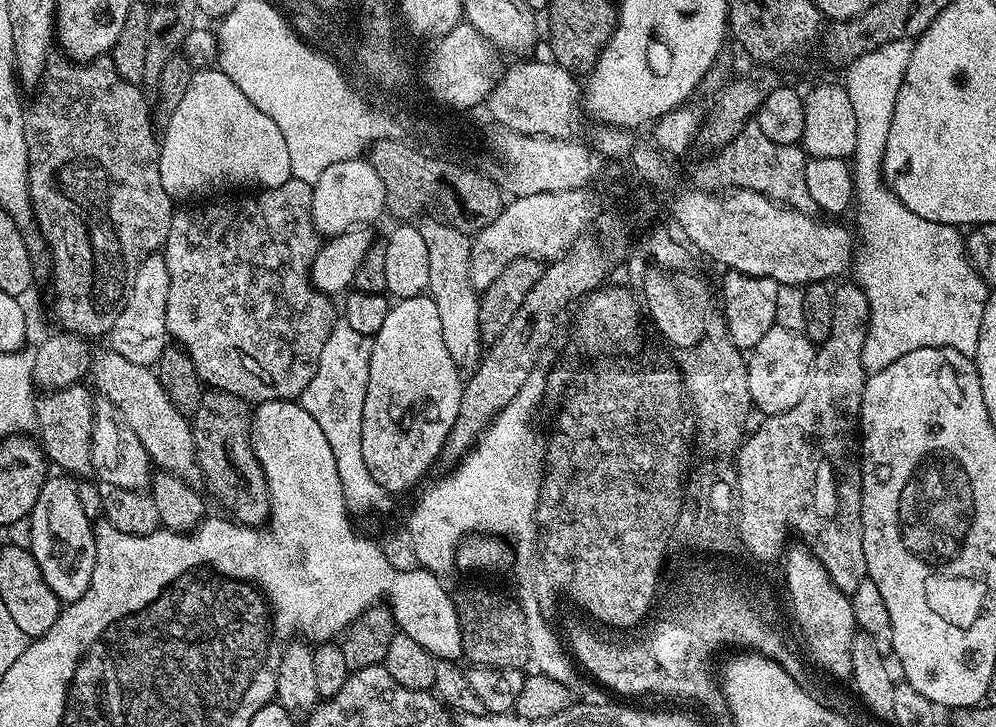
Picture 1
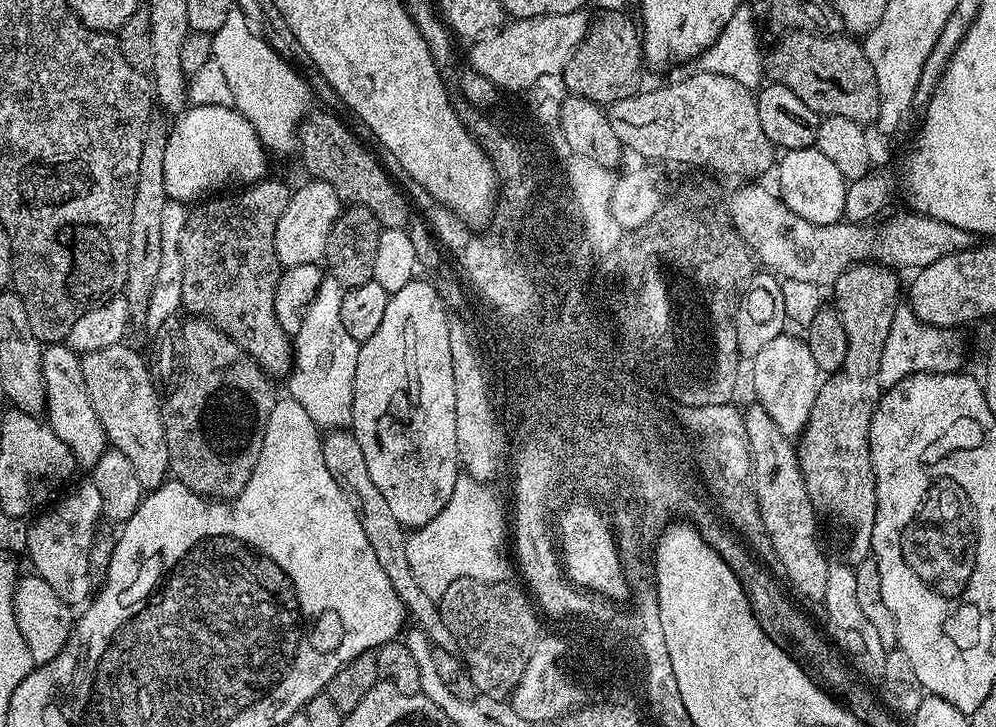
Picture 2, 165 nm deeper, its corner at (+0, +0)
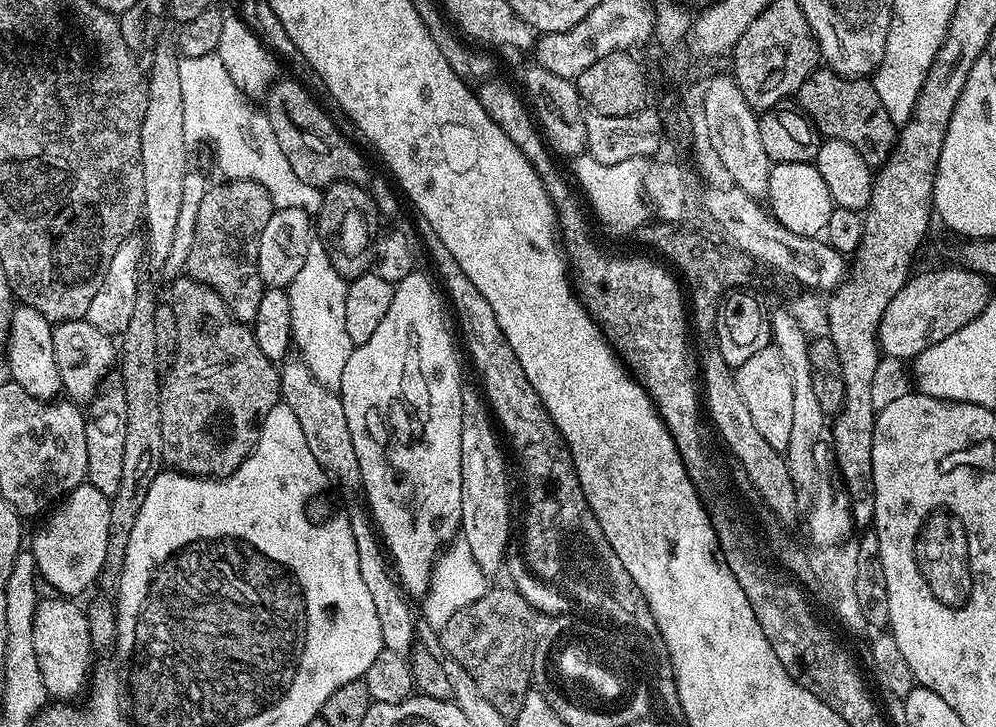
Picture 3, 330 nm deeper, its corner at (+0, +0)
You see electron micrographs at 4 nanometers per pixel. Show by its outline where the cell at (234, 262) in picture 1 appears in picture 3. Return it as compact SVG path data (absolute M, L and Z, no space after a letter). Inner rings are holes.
M225 179L220 183L224 184L211 185L205 191L202 206L198 206L196 237L186 272L216 291L237 320L251 322L266 290L258 270L258 242L262 242L262 230L274 211L272 193L253 180Z

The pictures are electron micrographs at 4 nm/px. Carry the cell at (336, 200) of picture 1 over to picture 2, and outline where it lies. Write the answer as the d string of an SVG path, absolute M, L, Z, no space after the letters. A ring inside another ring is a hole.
M315 178L307 182L309 184L302 185L297 192L295 189L289 195L286 210L282 210L282 218L278 218L278 226L274 230L274 250L284 268L320 264L325 259L330 230L342 211L340 195L330 182Z

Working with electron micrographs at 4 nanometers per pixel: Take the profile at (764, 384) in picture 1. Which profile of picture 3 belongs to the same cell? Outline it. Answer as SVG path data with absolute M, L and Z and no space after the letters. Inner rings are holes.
M774 346L758 350L746 362L742 362L740 368L735 369L738 394L742 394L742 402L746 404L746 410L750 412L750 418L754 420L754 426L758 428L758 434L766 440L774 451L784 454L788 451L790 442L790 422L794 422L794 390L790 386L790 374L782 362L782 354Z

